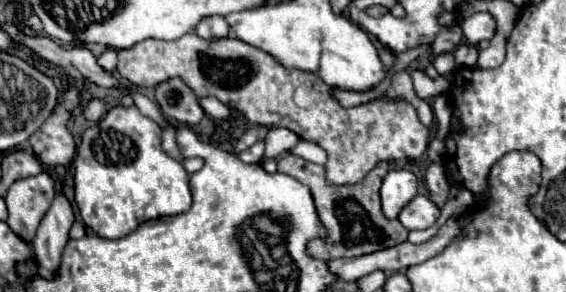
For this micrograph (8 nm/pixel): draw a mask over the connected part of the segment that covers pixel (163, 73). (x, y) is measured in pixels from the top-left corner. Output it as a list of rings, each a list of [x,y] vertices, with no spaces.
[[[191,32],[171,42],[143,40],[129,50],[119,50],[117,70],[125,80],[129,80],[131,84],[139,88],[155,88],[159,82],[179,76],[187,86],[193,86],[199,98],[213,96],[221,100],[225,106],[239,110],[255,126],[265,126],[269,130],[287,128],[295,132],[301,140],[315,142],[327,152],[325,180],[327,184],[333,184],[333,186],[361,182],[377,166],[377,162],[383,162],[383,160],[391,162],[399,158],[419,158],[425,152],[429,136],[431,136],[431,130],[419,122],[415,108],[407,100],[377,98],[367,104],[343,108],[339,100],[333,96],[333,88],[325,84],[317,74],[295,70],[295,68],[285,68],[271,54],[251,44],[245,44],[237,38],[221,38],[217,42],[205,42],[203,38],[197,38],[197,34]]]

